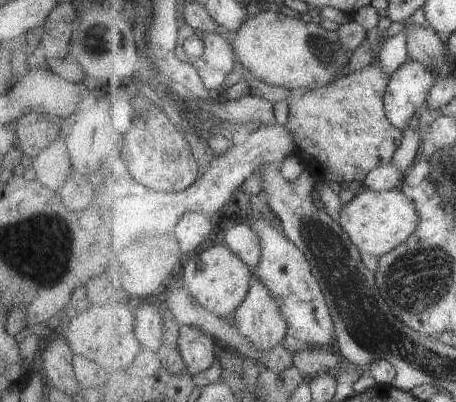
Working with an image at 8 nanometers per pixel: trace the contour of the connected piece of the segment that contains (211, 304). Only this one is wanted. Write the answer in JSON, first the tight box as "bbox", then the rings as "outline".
{"bbox":[183,244,253,318],"outline":[[[227,244],[206,245],[194,256],[188,256],[183,262],[185,288],[192,297],[215,316],[224,318],[236,313],[241,303],[248,297],[253,269]]]}

